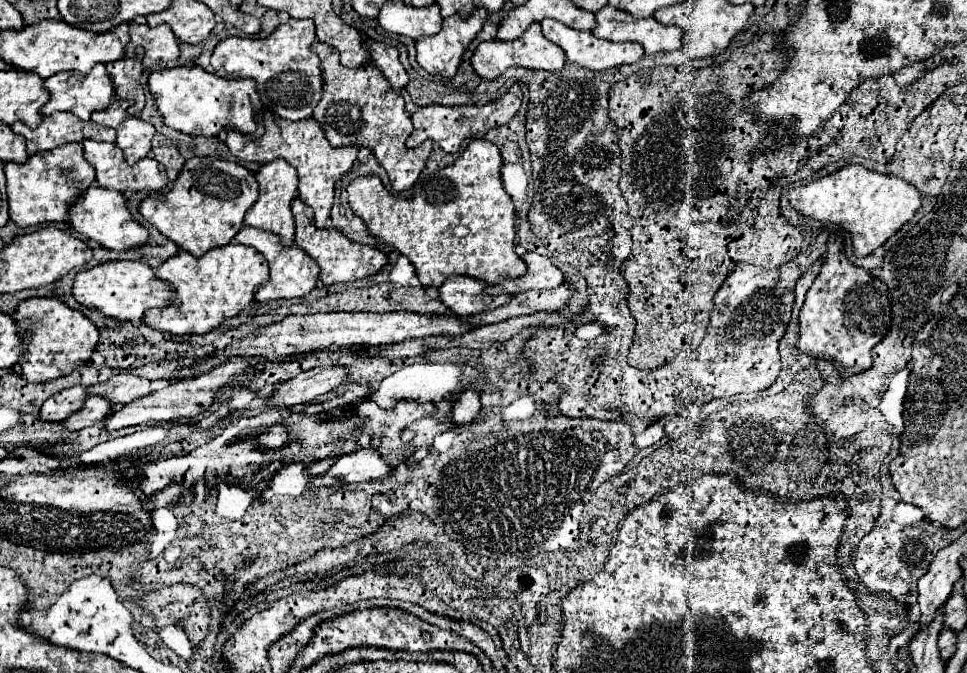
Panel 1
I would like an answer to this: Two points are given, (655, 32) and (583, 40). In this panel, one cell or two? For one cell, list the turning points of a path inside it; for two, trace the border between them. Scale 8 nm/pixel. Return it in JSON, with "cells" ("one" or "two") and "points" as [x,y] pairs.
{"cells":"two","points":[[592,32],[596,37],[598,37],[598,39],[613,41],[616,43],[623,43],[628,41],[639,43],[644,48],[645,53]]}

